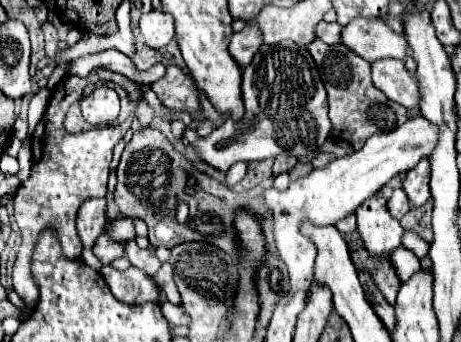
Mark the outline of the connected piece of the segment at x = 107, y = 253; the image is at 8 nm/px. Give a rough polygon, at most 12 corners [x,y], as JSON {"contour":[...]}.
{"contour":[[105,232],[91,248],[101,264],[123,256],[123,244],[109,240]]}

